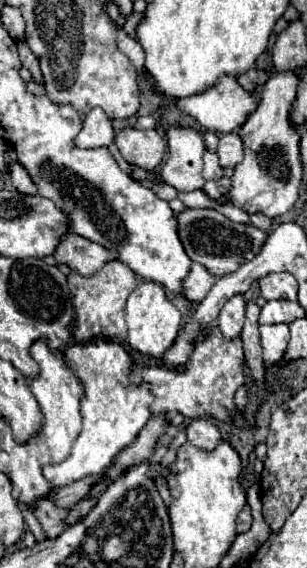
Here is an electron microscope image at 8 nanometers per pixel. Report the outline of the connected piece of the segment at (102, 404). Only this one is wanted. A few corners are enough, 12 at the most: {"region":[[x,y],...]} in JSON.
{"region":[[95,339],[63,353],[83,385],[71,455],[55,487],[99,475],[151,417],[131,355]]}

